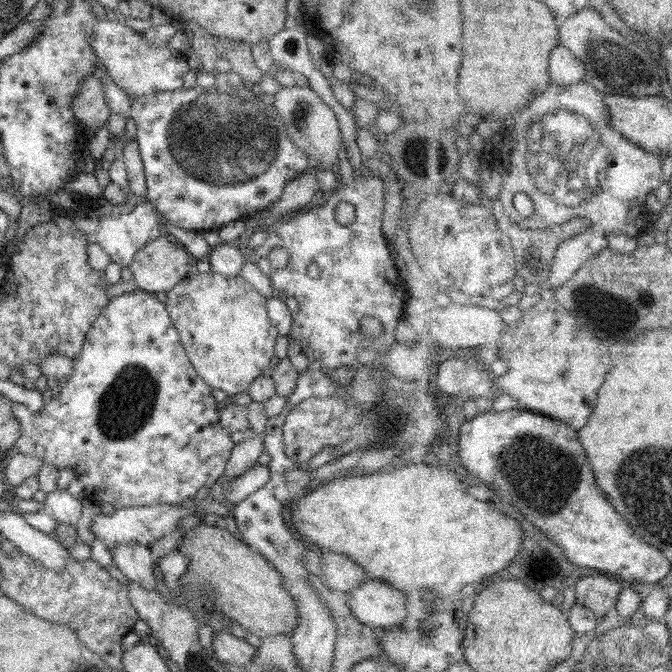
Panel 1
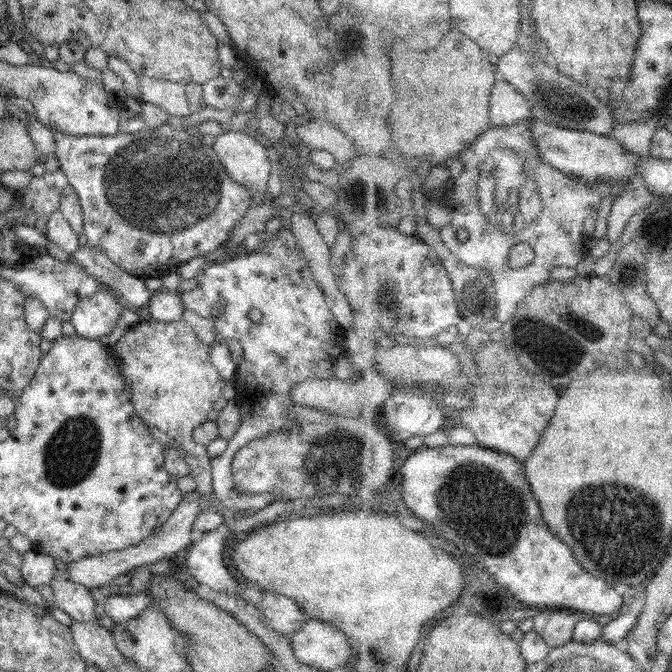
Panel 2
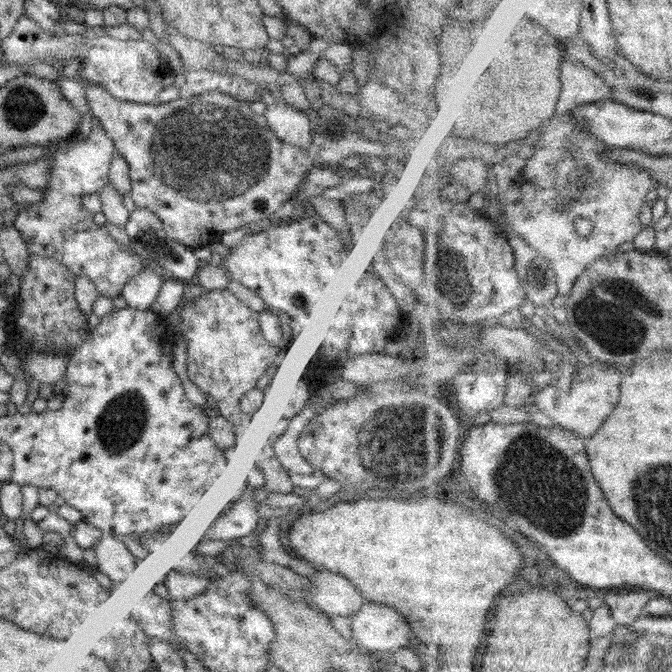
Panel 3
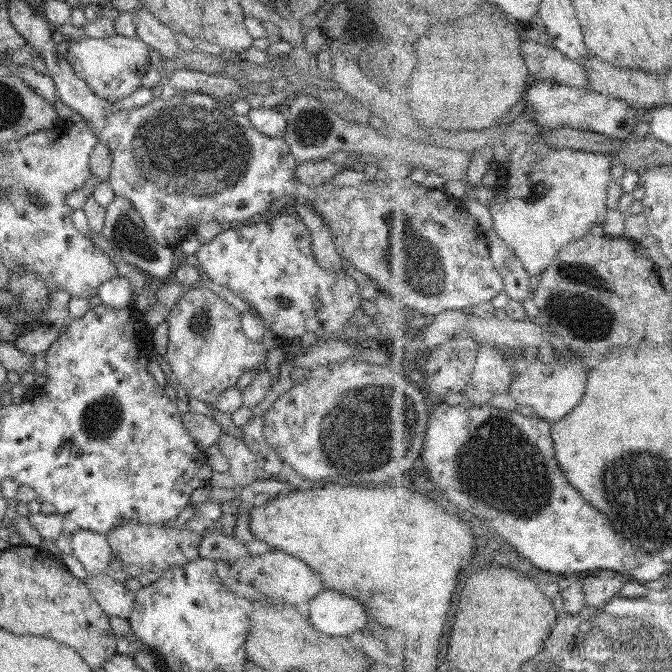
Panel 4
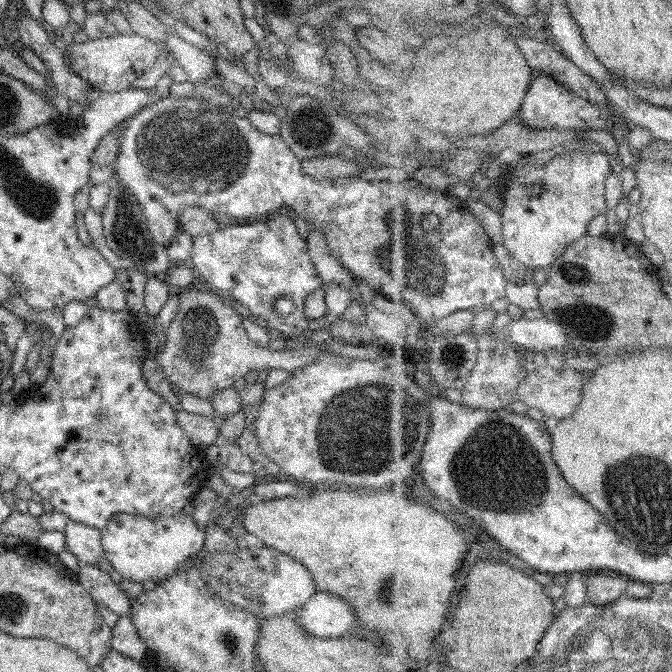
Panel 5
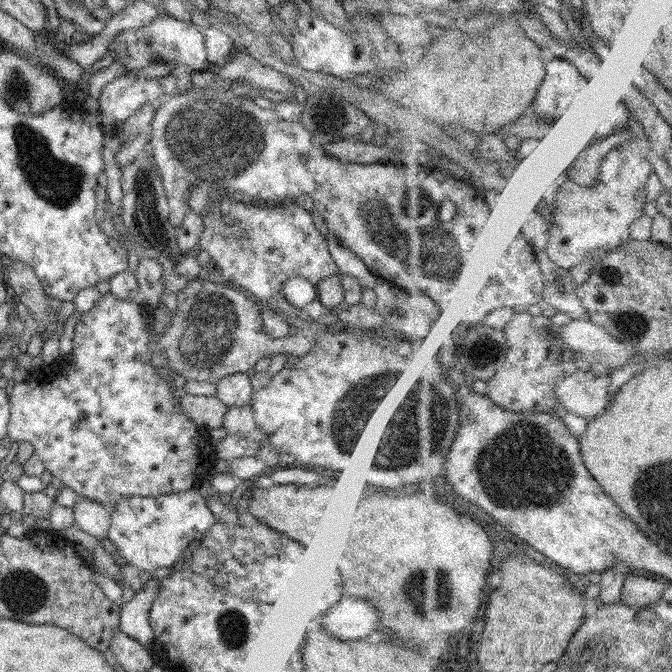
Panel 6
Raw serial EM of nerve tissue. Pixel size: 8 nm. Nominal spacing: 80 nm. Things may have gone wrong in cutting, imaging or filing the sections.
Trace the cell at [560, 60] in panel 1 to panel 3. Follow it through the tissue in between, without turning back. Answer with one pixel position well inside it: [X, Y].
[581, 85]

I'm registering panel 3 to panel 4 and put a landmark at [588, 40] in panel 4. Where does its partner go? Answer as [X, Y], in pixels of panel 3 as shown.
[629, 60]

